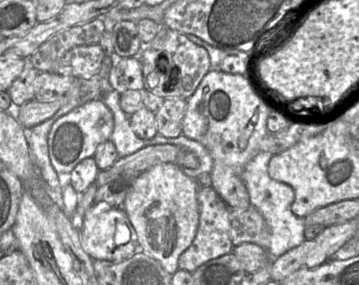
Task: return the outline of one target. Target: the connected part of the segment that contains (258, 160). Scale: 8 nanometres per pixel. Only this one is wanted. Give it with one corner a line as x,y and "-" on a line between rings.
260,151
245,165
241,179
249,193
251,206
254,206
262,214
270,228
271,239
268,253
271,258
278,258
306,240
304,236
306,225
304,218
297,217
291,209
295,200
294,189
288,184
276,181
269,176
268,166
272,156
273,154
269,152

